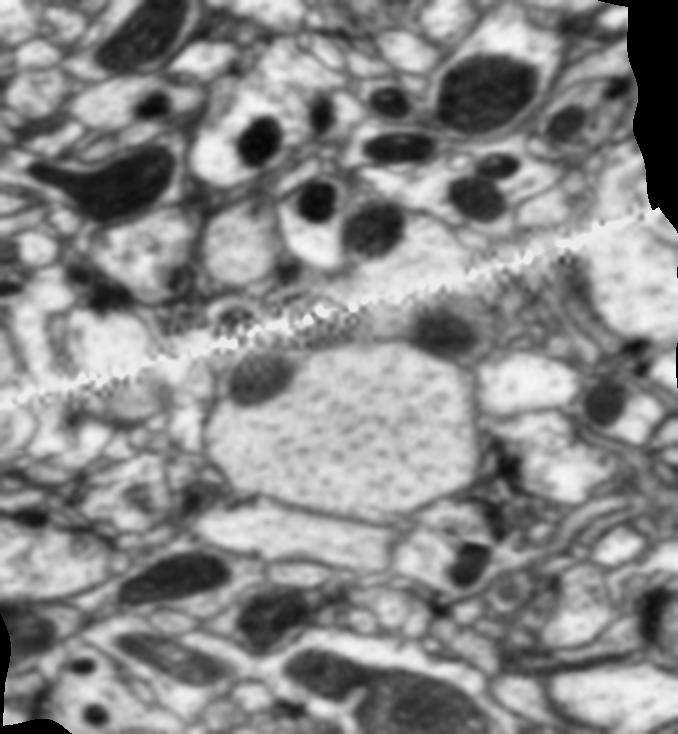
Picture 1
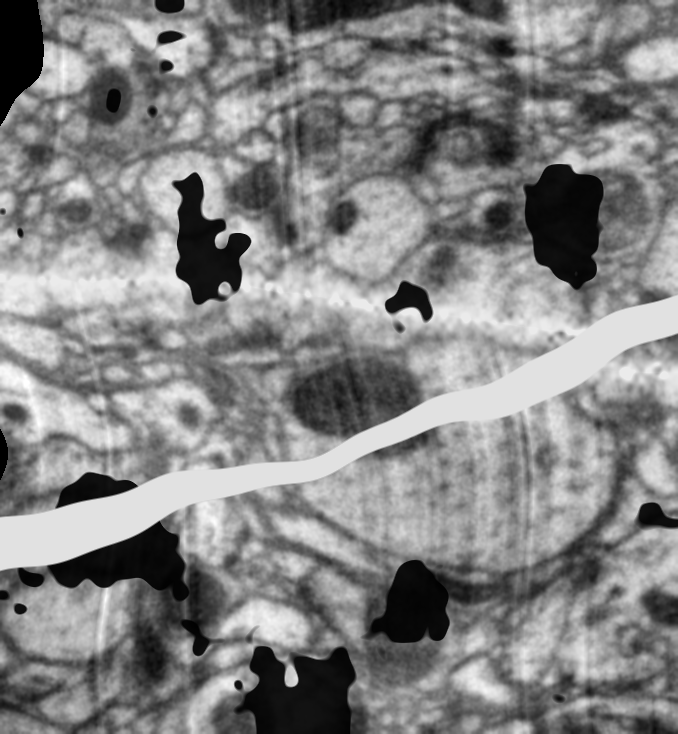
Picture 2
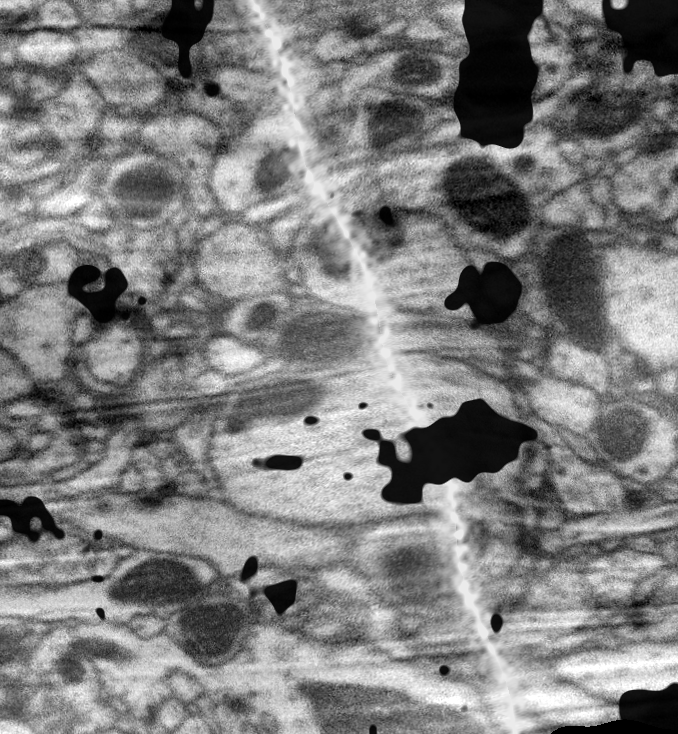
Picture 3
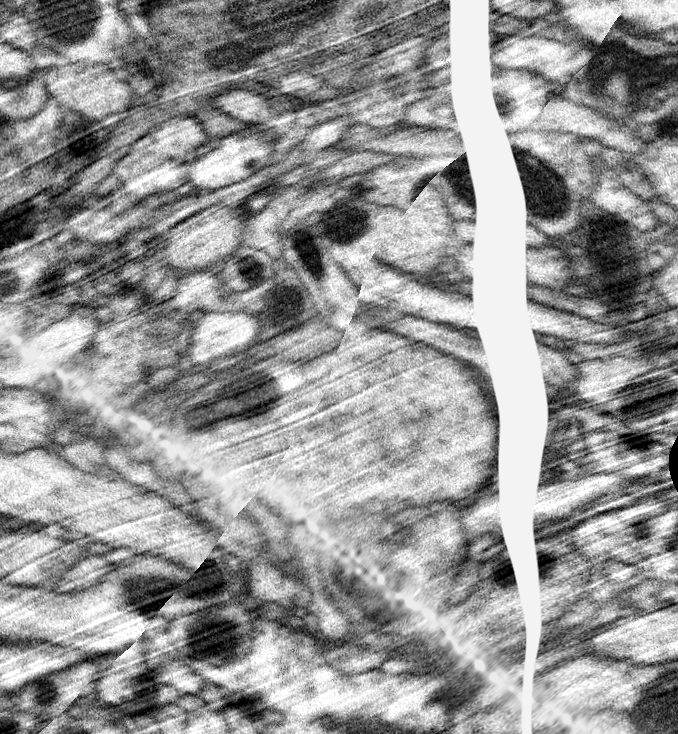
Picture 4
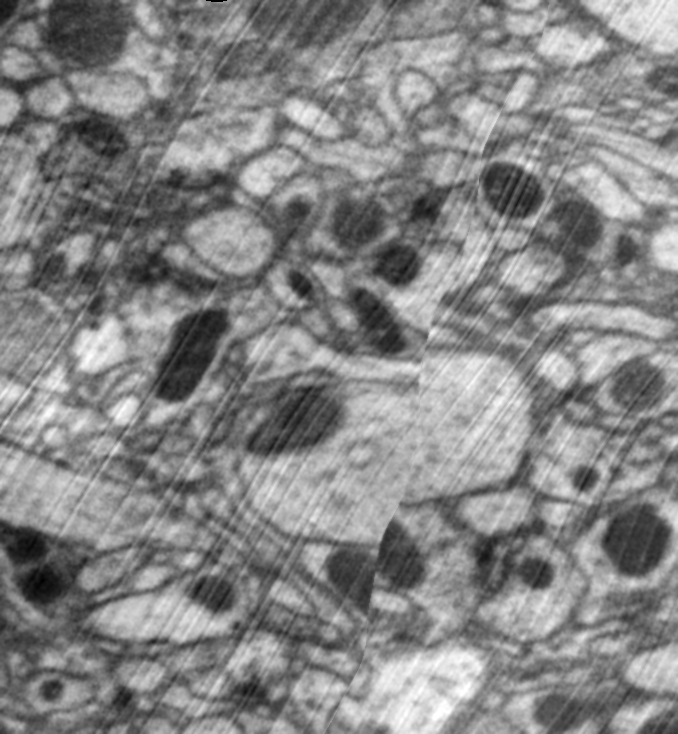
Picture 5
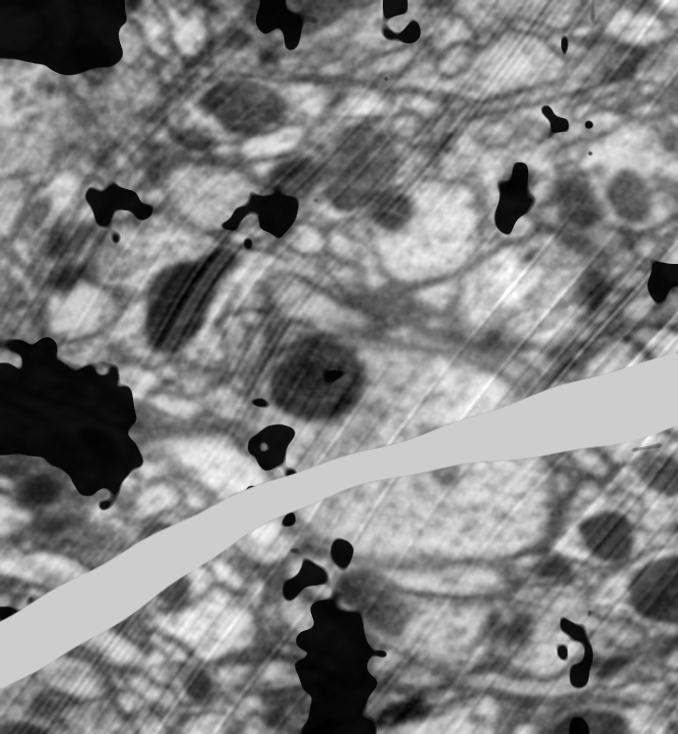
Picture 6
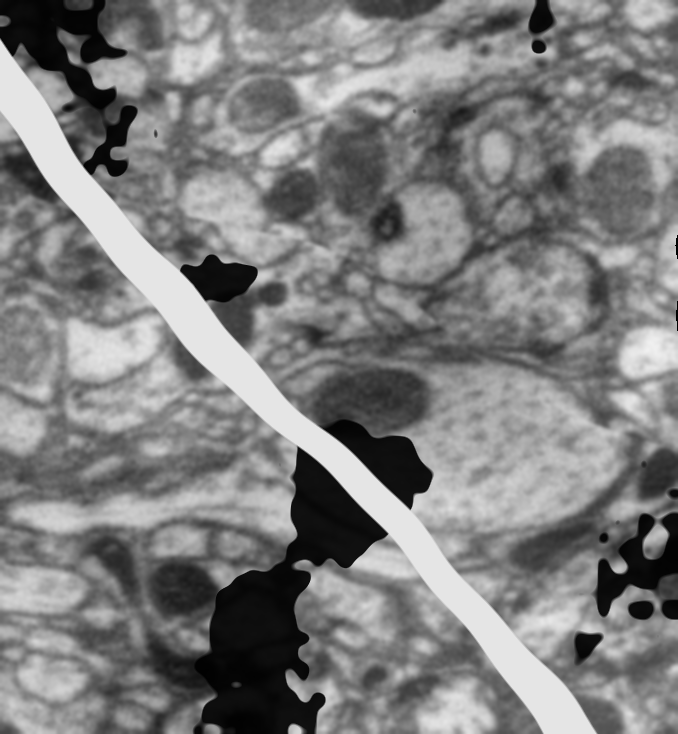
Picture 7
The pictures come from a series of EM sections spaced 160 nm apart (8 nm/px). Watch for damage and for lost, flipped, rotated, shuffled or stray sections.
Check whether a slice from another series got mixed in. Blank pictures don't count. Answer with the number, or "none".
none

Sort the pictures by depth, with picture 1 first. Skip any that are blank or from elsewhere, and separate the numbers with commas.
1, 3, 4, 5, 6, 7, 2

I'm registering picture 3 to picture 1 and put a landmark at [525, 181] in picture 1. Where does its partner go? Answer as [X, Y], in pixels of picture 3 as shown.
[543, 182]

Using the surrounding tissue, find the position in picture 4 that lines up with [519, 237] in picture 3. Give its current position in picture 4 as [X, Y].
[560, 218]

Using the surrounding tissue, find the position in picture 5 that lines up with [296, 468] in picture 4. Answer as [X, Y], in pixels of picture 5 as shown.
[320, 501]

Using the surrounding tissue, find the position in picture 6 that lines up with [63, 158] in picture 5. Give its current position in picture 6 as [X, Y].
[63, 81]

